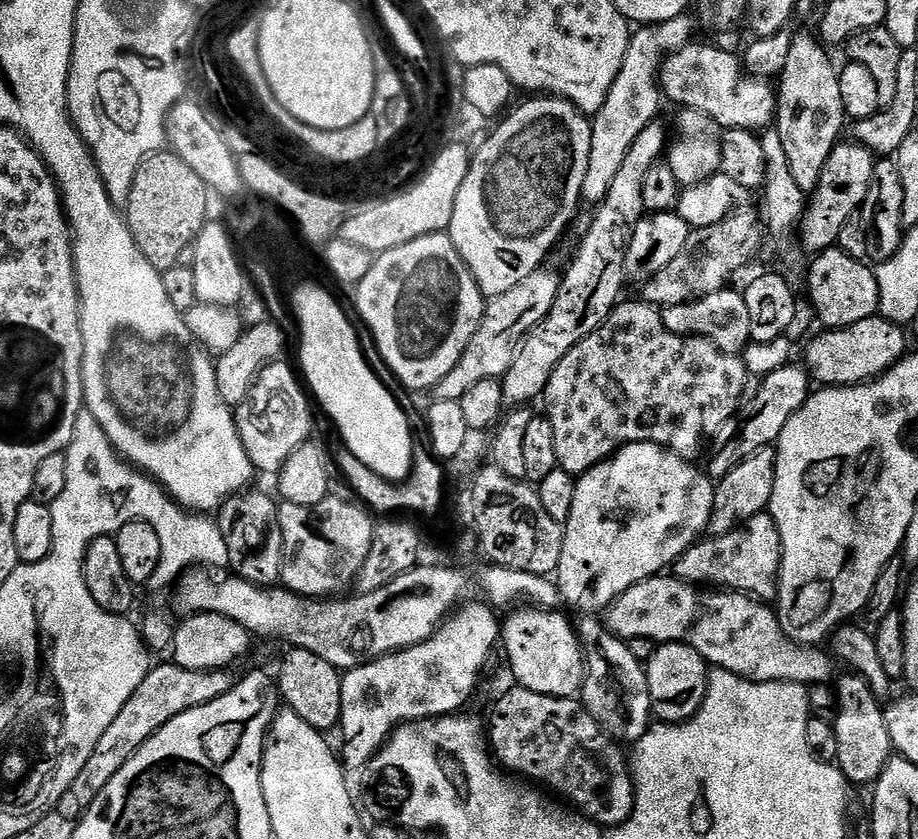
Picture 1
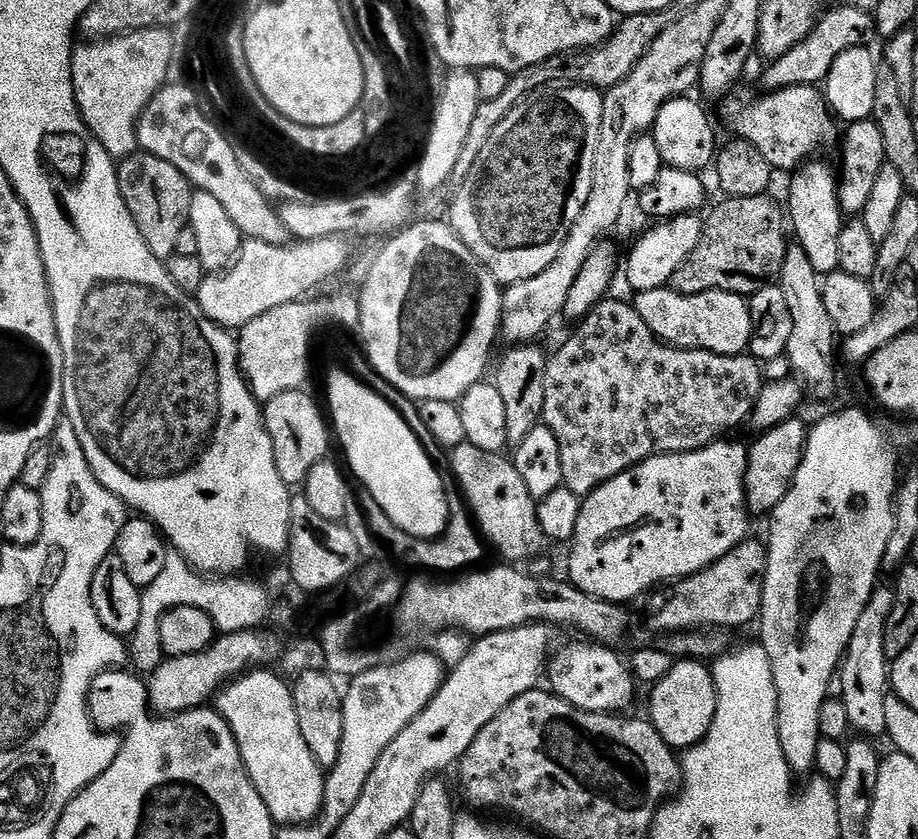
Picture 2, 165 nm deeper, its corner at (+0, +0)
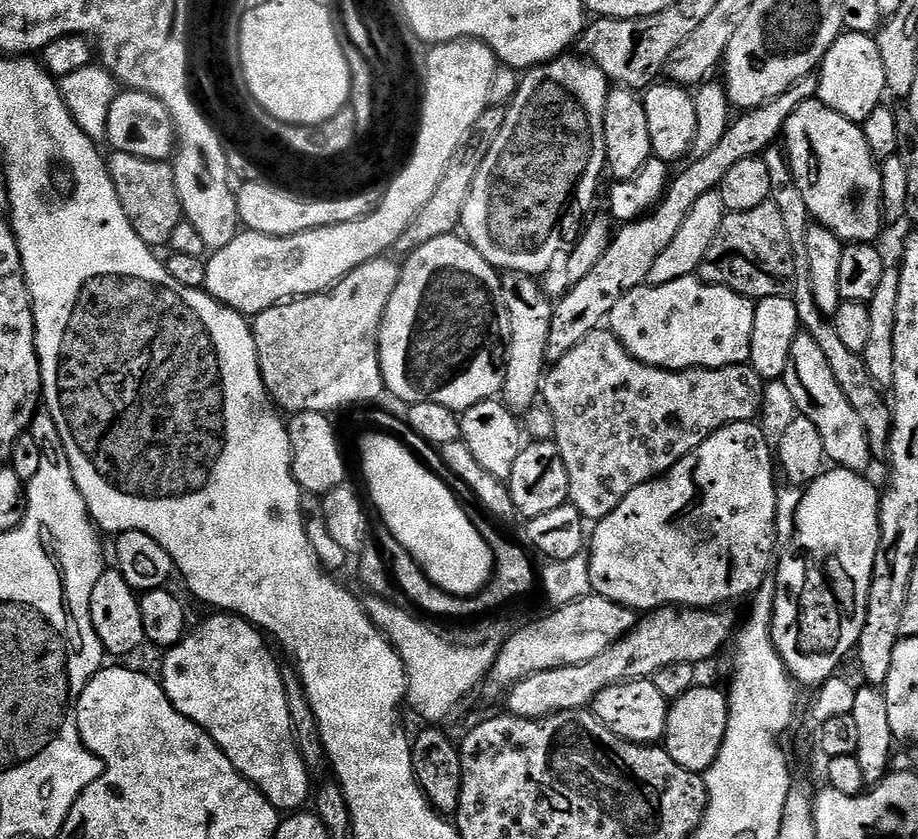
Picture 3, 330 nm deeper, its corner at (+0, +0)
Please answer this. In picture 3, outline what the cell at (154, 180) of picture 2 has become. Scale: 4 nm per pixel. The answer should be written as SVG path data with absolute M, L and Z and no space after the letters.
M113 151L107 157L108 173L112 176L114 190L118 190L118 198L122 202L122 210L126 210L126 218L130 226L153 250L163 249L167 245L170 234L174 234L174 226L182 218L178 186L174 186L174 170L168 160L151 160L138 158L134 154Z

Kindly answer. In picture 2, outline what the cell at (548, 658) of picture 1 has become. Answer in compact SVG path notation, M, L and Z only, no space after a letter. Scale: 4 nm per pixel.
M580 642L584 644L568 644L565 648L557 647L551 653L546 664L546 680L549 680L551 691L561 696L566 702L570 702L575 708L581 708L587 712L606 712L609 714L620 714L632 704L636 696L637 681L628 670L628 665L611 647L595 642Z

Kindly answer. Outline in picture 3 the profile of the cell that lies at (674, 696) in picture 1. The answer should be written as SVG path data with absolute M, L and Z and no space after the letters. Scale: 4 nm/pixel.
M693 686L681 692L676 700L671 701L664 718L664 738L662 747L665 752L678 762L687 772L702 774L712 764L722 742L725 724L728 721L728 698L716 688Z

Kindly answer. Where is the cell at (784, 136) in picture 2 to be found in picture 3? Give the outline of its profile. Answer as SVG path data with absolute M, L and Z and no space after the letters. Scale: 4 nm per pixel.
M819 98L807 100L799 104L785 122L782 147L792 171L792 180L798 190L802 190L809 217L819 227L830 230L842 242L866 244L877 239L875 236L880 232L882 217L880 165L866 142L863 127L857 121L830 110Z

